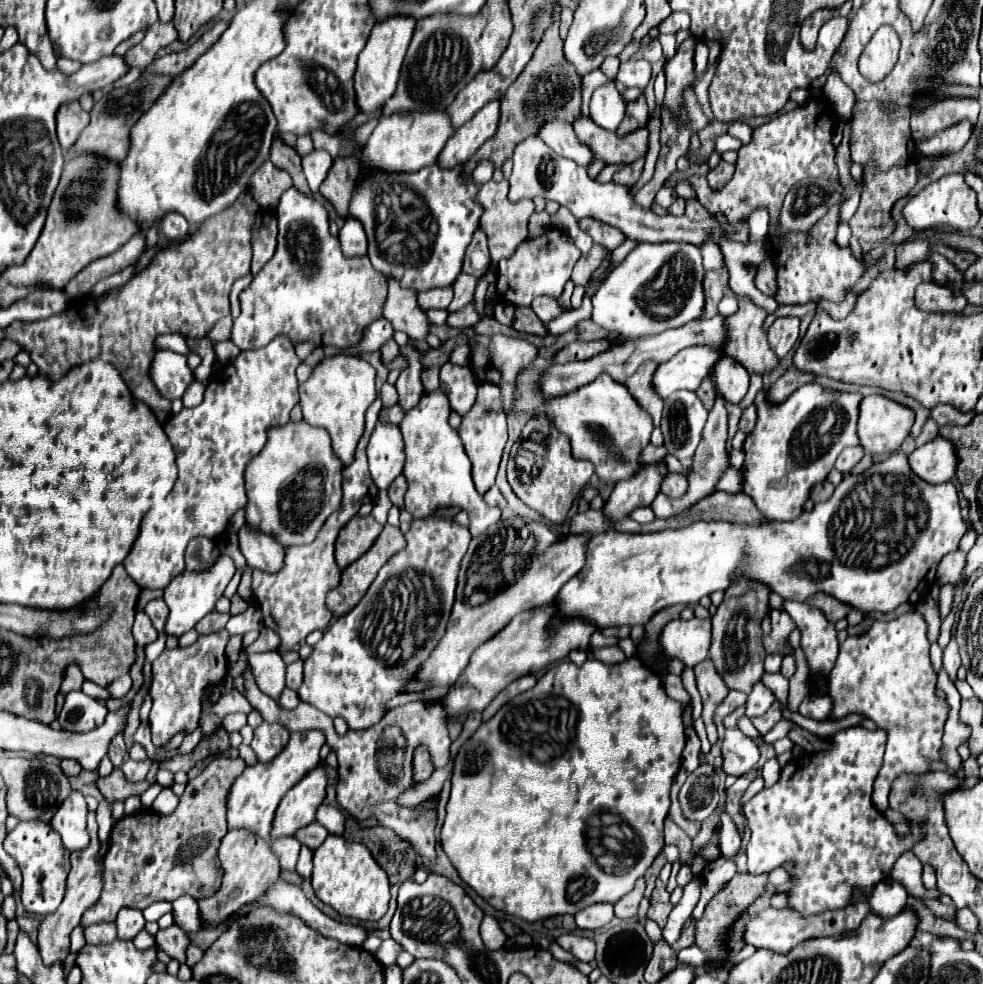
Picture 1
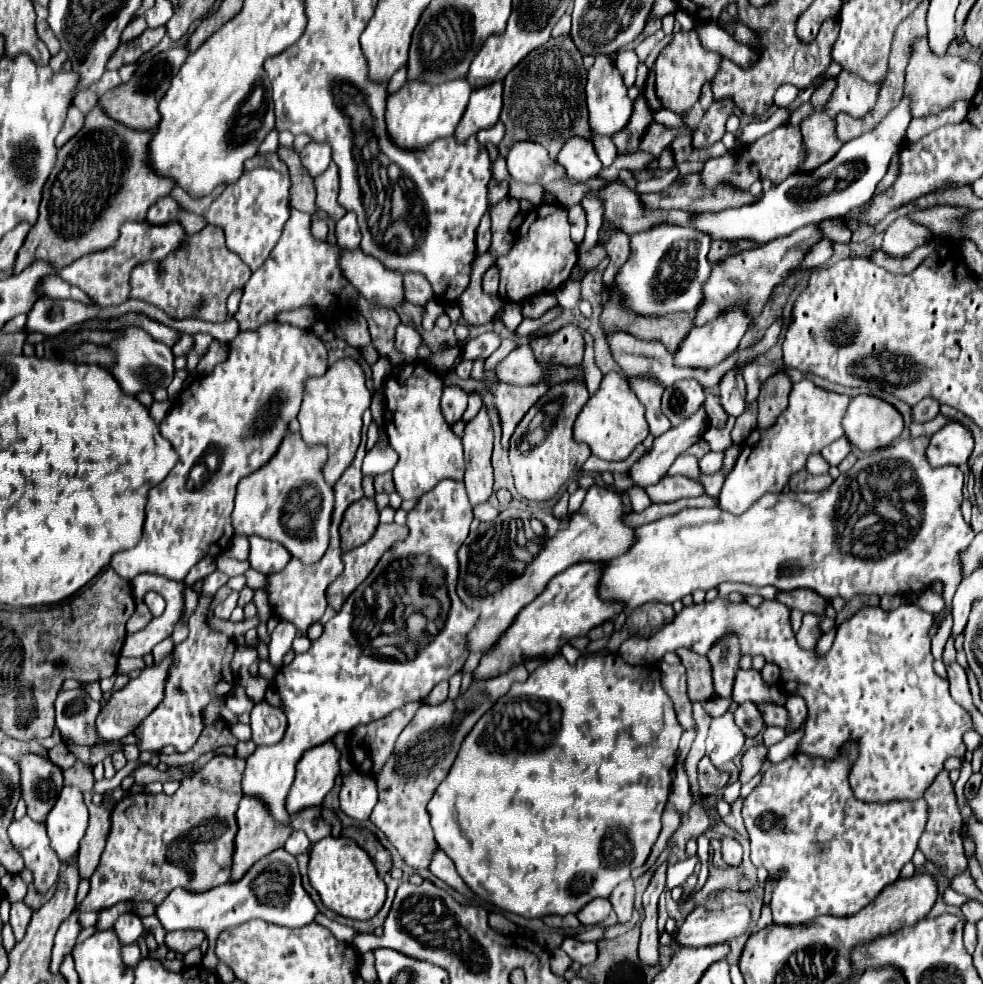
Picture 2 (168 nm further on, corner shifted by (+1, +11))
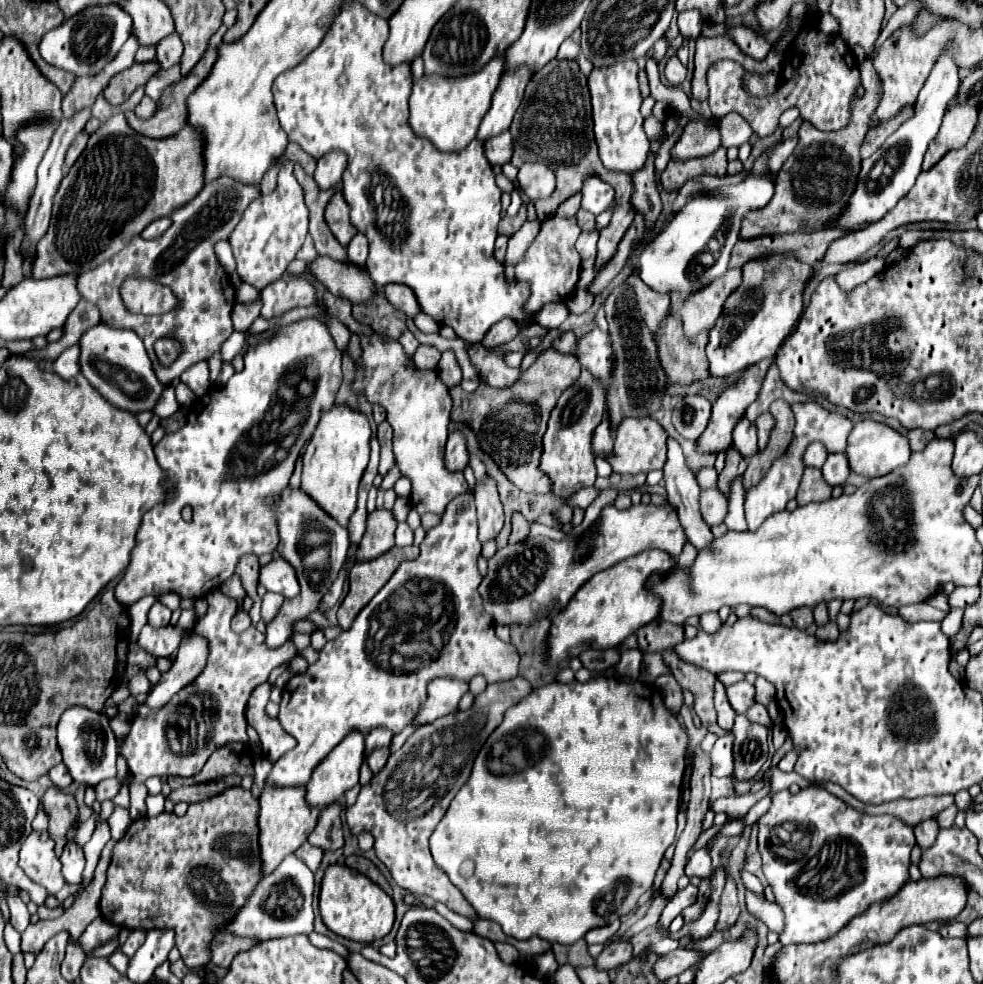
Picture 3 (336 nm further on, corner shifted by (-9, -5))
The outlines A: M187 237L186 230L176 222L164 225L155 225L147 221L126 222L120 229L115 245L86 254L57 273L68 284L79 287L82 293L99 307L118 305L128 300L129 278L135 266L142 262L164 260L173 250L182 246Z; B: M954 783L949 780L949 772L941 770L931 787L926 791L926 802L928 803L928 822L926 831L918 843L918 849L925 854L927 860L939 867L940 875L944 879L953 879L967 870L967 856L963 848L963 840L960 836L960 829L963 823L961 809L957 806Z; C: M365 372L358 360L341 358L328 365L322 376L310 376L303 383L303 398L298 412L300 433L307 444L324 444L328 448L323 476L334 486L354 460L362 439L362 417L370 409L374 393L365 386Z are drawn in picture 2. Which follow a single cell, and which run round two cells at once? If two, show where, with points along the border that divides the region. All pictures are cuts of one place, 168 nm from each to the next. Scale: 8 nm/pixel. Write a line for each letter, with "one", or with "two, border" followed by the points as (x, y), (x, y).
A: one
B: one
C: one

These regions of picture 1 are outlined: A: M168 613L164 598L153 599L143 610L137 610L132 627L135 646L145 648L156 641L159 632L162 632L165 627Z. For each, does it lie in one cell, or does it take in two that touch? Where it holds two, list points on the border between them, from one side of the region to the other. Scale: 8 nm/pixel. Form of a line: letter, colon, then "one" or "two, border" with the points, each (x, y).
A: two, border (144, 610), (151, 625), (158, 632)

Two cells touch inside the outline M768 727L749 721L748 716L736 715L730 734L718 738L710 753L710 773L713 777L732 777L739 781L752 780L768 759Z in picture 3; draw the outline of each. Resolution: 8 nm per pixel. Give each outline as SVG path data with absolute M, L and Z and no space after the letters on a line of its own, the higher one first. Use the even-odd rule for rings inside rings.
M736 715L731 729L733 741L733 775L739 781L752 780L768 759L768 727Z
M732 733L718 738L710 753L710 773L713 777L723 778L733 775L733 741Z

